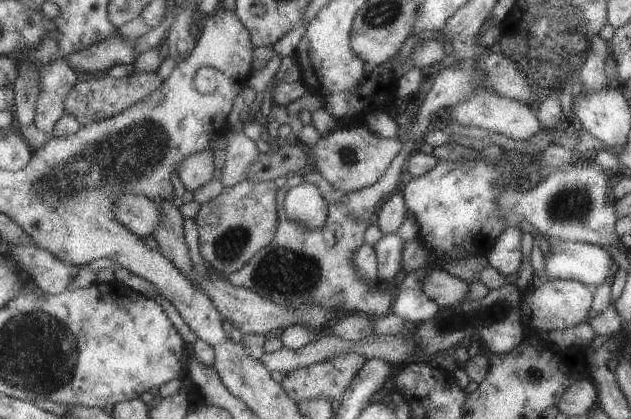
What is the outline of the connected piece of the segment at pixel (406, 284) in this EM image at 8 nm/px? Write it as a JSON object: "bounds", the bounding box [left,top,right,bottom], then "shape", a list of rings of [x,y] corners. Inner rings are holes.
{"bounds":[389,268,442,323],"shape":[[[421,268],[412,274],[407,273],[389,312],[415,323],[428,322],[440,313],[442,307],[424,290],[422,280],[428,271],[429,269]]]}

